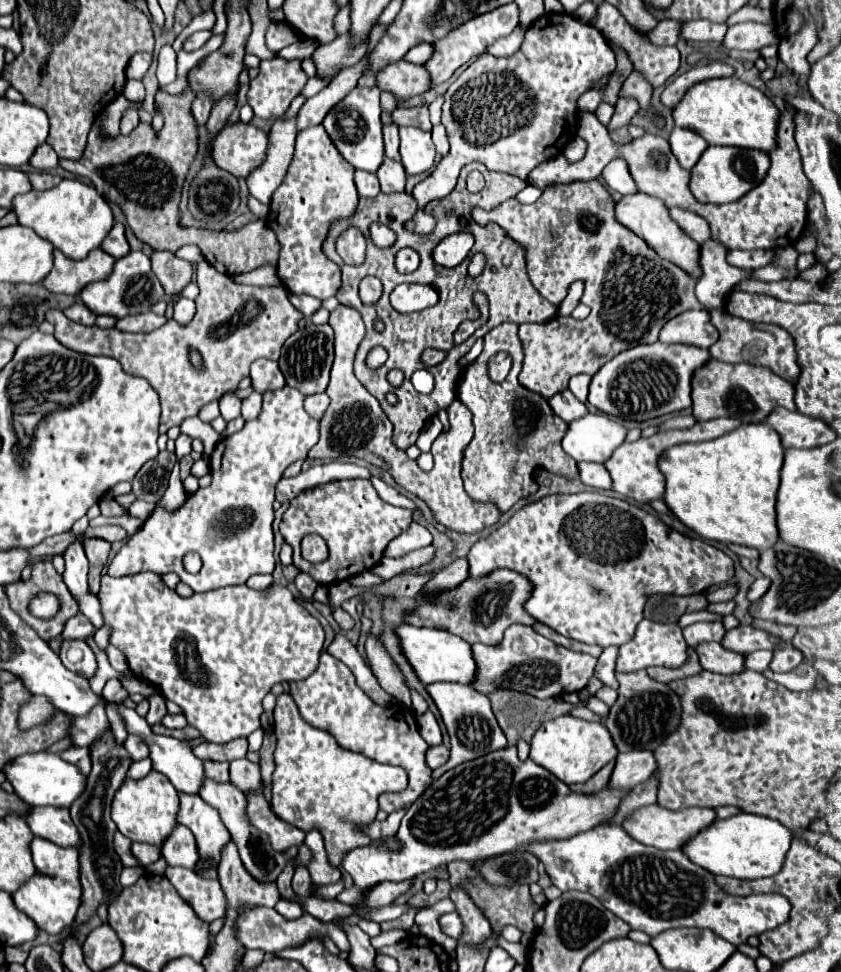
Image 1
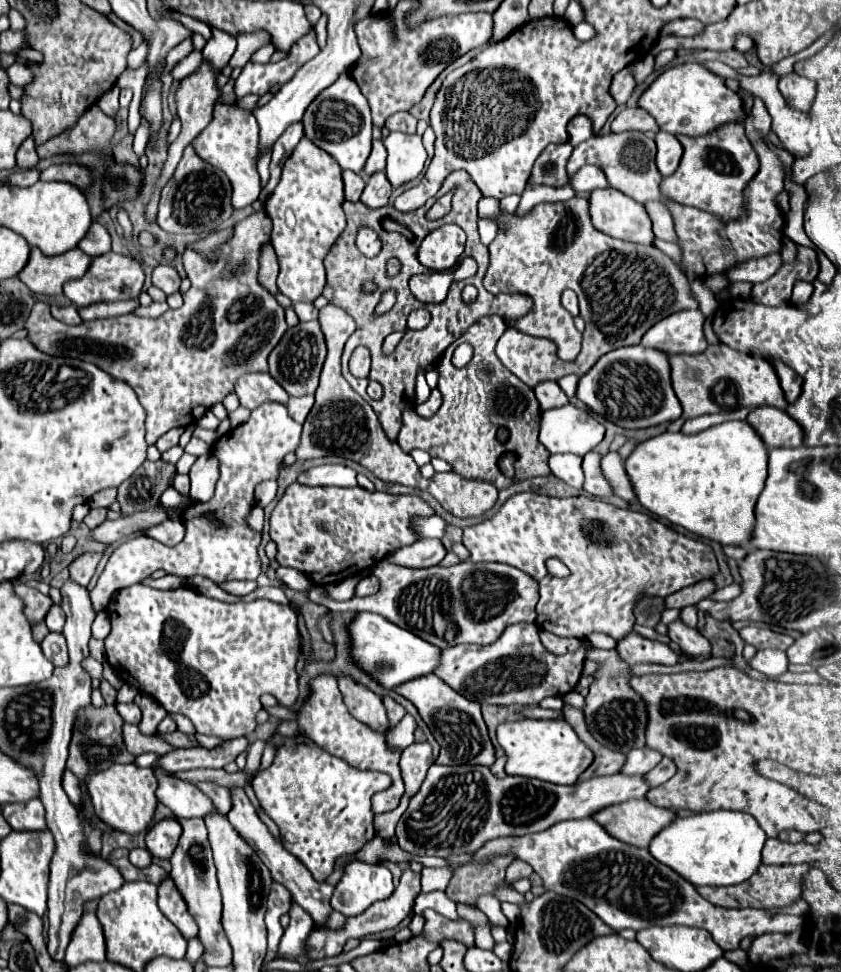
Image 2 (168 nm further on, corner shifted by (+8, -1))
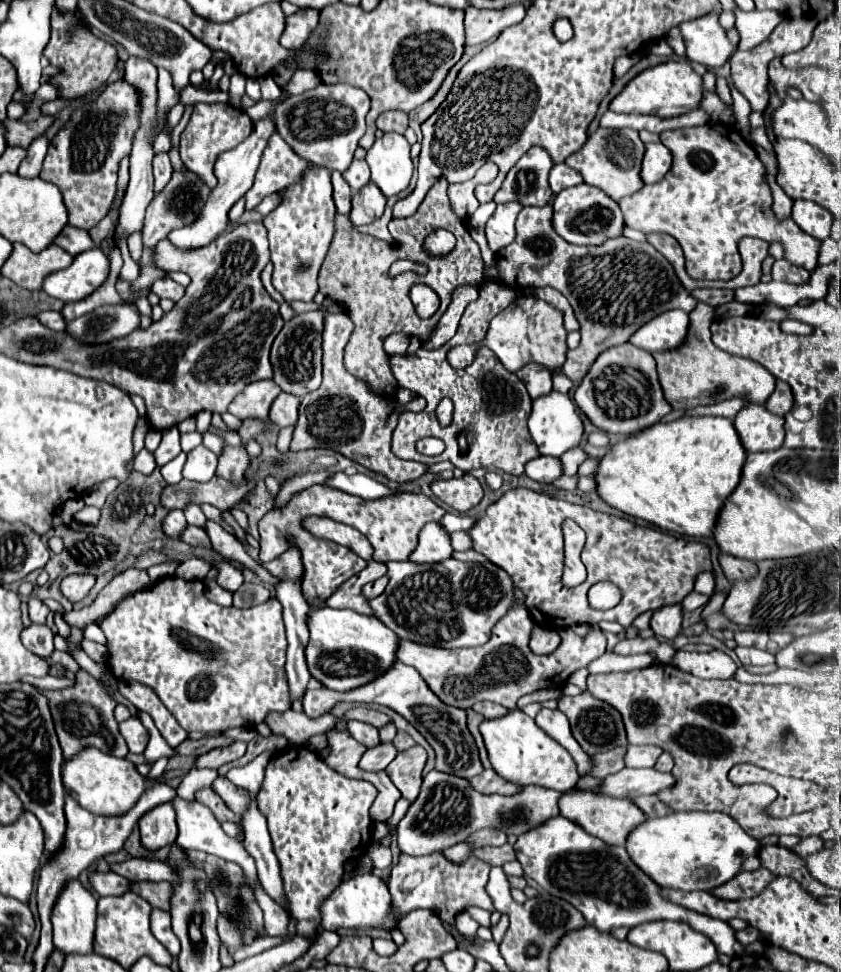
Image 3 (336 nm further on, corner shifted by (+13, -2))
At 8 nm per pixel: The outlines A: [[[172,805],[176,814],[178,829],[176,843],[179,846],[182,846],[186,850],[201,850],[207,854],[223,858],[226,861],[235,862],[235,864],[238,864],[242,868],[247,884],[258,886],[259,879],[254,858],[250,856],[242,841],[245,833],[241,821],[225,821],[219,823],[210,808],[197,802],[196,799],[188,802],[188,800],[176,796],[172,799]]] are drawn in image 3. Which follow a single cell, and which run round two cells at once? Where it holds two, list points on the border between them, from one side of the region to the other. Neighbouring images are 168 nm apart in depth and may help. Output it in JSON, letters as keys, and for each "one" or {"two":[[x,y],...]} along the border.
{"A":{"two":[[221,823],[221,829],[226,834],[241,840]]}}

